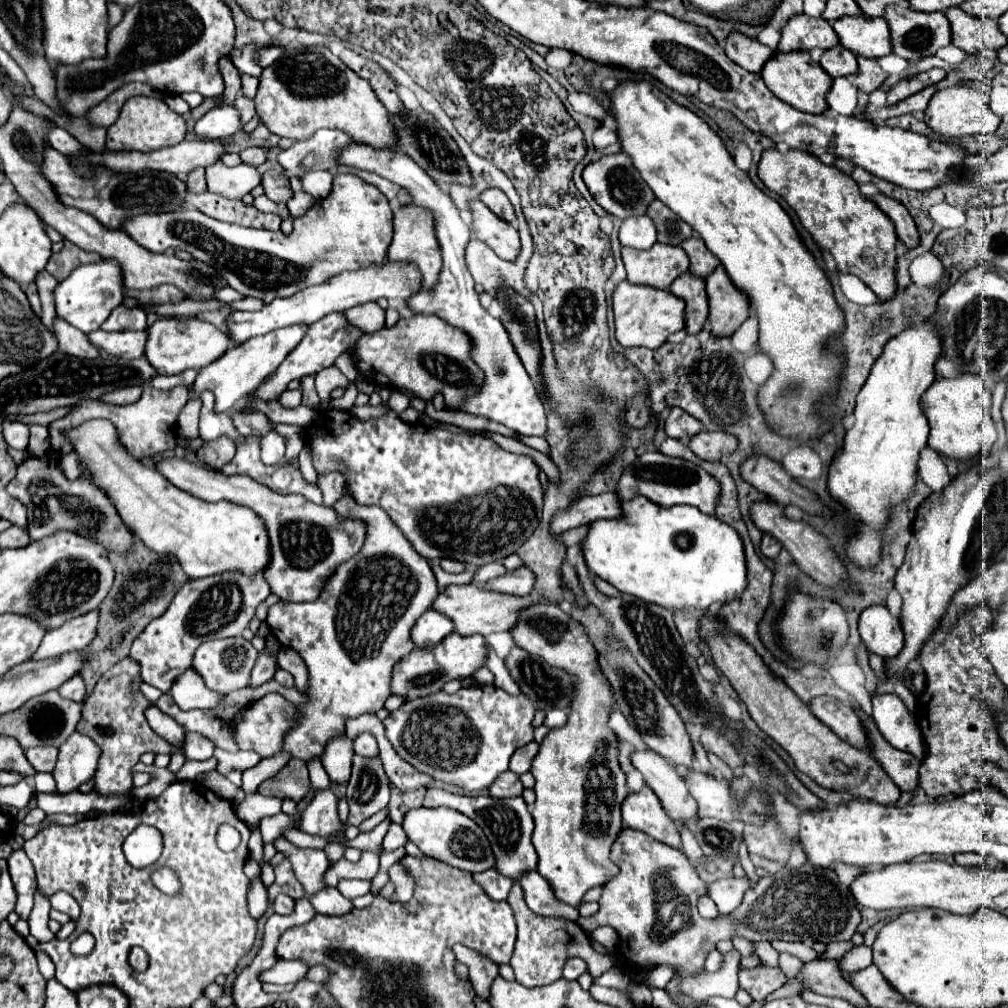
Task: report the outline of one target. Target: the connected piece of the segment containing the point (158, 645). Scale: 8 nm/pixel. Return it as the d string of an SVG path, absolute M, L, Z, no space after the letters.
M230 570L198 580L188 580L172 598L168 610L154 618L134 640L130 656L142 664L142 680L168 692L172 682L192 666L196 648L210 638L240 636L252 620L256 606L270 594L270 586L262 572L248 576Z

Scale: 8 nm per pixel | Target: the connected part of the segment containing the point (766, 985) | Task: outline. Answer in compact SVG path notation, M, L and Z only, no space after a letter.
M752 968L740 970L740 988L748 990L754 1000L762 1000L766 994L778 990L784 982L784 976L776 972L776 968Z

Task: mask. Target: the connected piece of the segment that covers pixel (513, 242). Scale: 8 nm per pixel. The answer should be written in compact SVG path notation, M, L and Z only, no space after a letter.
M480 200L470 202L470 210L474 216L474 230L482 242L492 246L492 250L504 258L514 262L520 254L520 236L518 230L494 216Z

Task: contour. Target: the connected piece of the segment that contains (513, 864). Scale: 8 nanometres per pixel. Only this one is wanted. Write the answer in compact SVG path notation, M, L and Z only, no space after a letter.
M428 788L426 790L426 798L424 798L424 806L448 806L454 808L466 816L470 816L486 834L486 838L490 840L494 858L496 858L496 870L512 880L518 880L520 876L524 876L526 872L534 870L538 864L538 856L536 850L530 842L532 830L534 830L534 822L532 822L532 814L526 806L526 802L522 798L492 798L492 796L462 796L462 794L452 794L448 790L442 788Z

